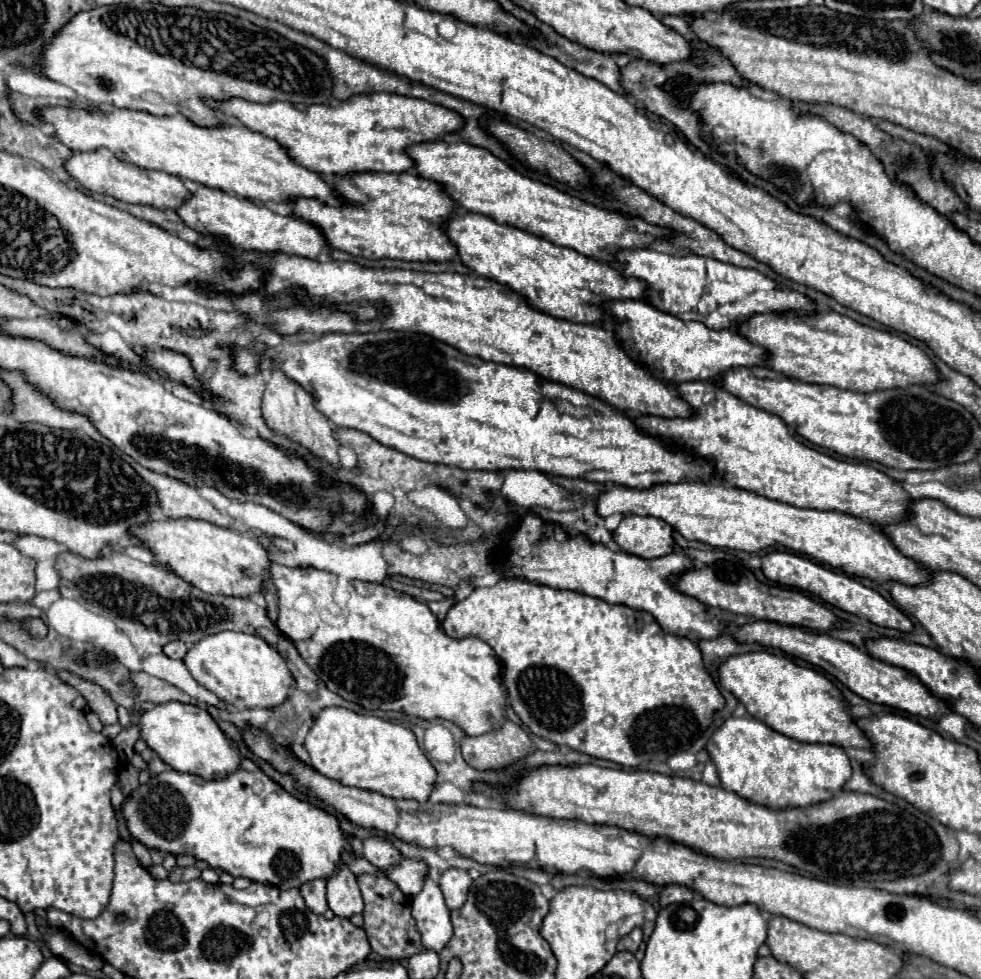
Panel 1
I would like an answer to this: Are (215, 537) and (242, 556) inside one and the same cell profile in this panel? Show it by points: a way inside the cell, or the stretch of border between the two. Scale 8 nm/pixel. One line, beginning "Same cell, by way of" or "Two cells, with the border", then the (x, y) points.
Same cell, by way of (228, 551)

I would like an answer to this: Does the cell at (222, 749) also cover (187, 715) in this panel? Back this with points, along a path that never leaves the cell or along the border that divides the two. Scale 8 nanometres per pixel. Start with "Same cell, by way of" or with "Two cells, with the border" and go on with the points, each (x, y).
Same cell, by way of (199, 736)

